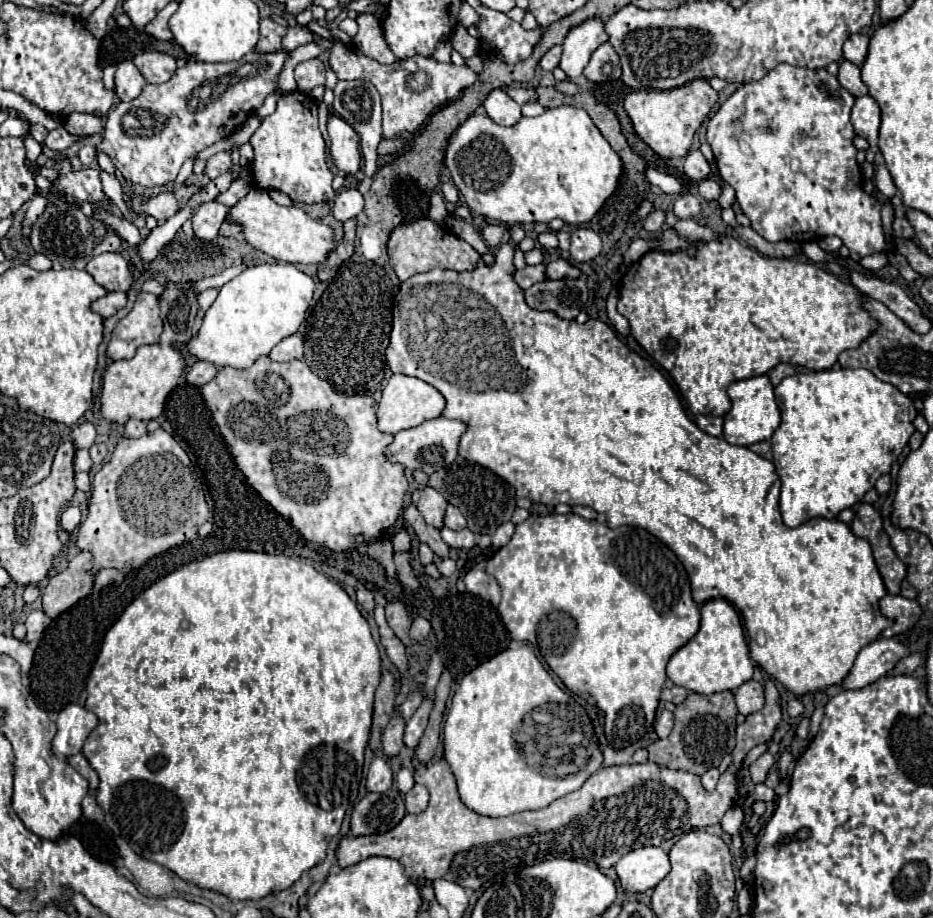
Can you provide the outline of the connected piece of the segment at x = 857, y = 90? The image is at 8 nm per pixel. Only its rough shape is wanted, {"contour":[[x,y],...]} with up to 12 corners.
{"contour":[[850,61],[840,63],[838,81],[854,97],[866,95],[868,87],[860,67]]}

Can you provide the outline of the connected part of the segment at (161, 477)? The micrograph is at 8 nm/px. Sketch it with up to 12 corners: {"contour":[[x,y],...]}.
{"contour":[[156,429],[92,479],[76,545],[134,569],[196,539],[202,481]]}

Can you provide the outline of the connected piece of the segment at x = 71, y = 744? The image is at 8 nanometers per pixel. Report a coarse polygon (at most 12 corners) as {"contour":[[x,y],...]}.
{"contour":[[72,703],[60,711],[52,739],[58,757],[82,751],[98,717]]}

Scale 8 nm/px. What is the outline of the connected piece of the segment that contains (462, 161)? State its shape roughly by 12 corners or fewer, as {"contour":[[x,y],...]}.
{"contour":[[578,107],[452,135],[466,205],[590,223],[622,159]]}

